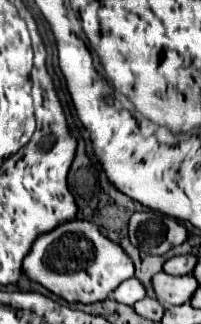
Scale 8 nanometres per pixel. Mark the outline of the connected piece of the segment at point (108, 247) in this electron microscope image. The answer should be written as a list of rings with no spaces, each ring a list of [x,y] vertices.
[[[68,220],[34,242],[32,252],[24,258],[22,272],[28,280],[42,284],[66,302],[94,304],[106,300],[120,282],[132,278],[134,264],[122,248],[102,236],[92,222]]]

